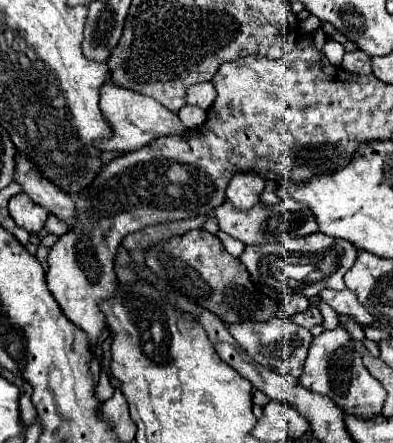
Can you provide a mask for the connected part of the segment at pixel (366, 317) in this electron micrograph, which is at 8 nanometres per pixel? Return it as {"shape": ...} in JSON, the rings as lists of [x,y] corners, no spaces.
{"shape":[[[322,290],[320,298],[332,306],[338,314],[346,314],[352,320],[356,320],[360,326],[372,326],[374,324],[374,316],[358,302],[358,298],[354,298],[354,294],[350,290],[344,292],[336,292],[336,290]]]}

